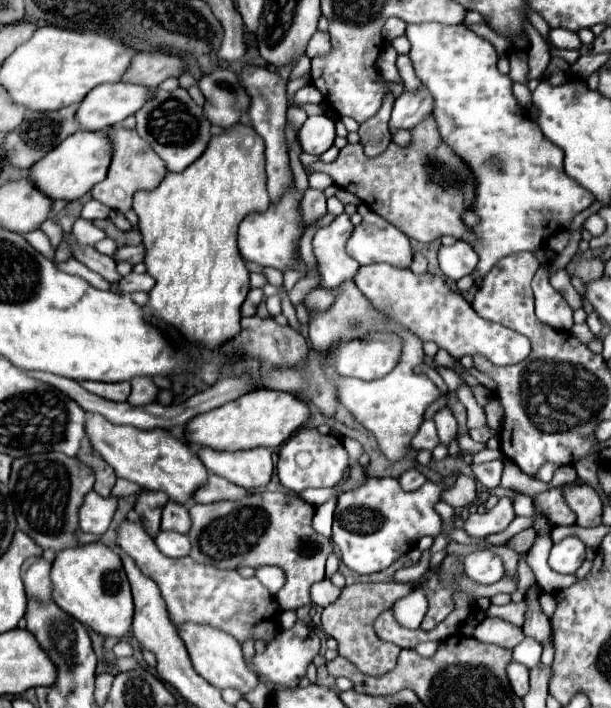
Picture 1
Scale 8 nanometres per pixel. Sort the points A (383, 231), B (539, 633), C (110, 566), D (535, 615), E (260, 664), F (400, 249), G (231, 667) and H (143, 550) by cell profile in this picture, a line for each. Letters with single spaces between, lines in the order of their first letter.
A F
B D
C
E
G
H

